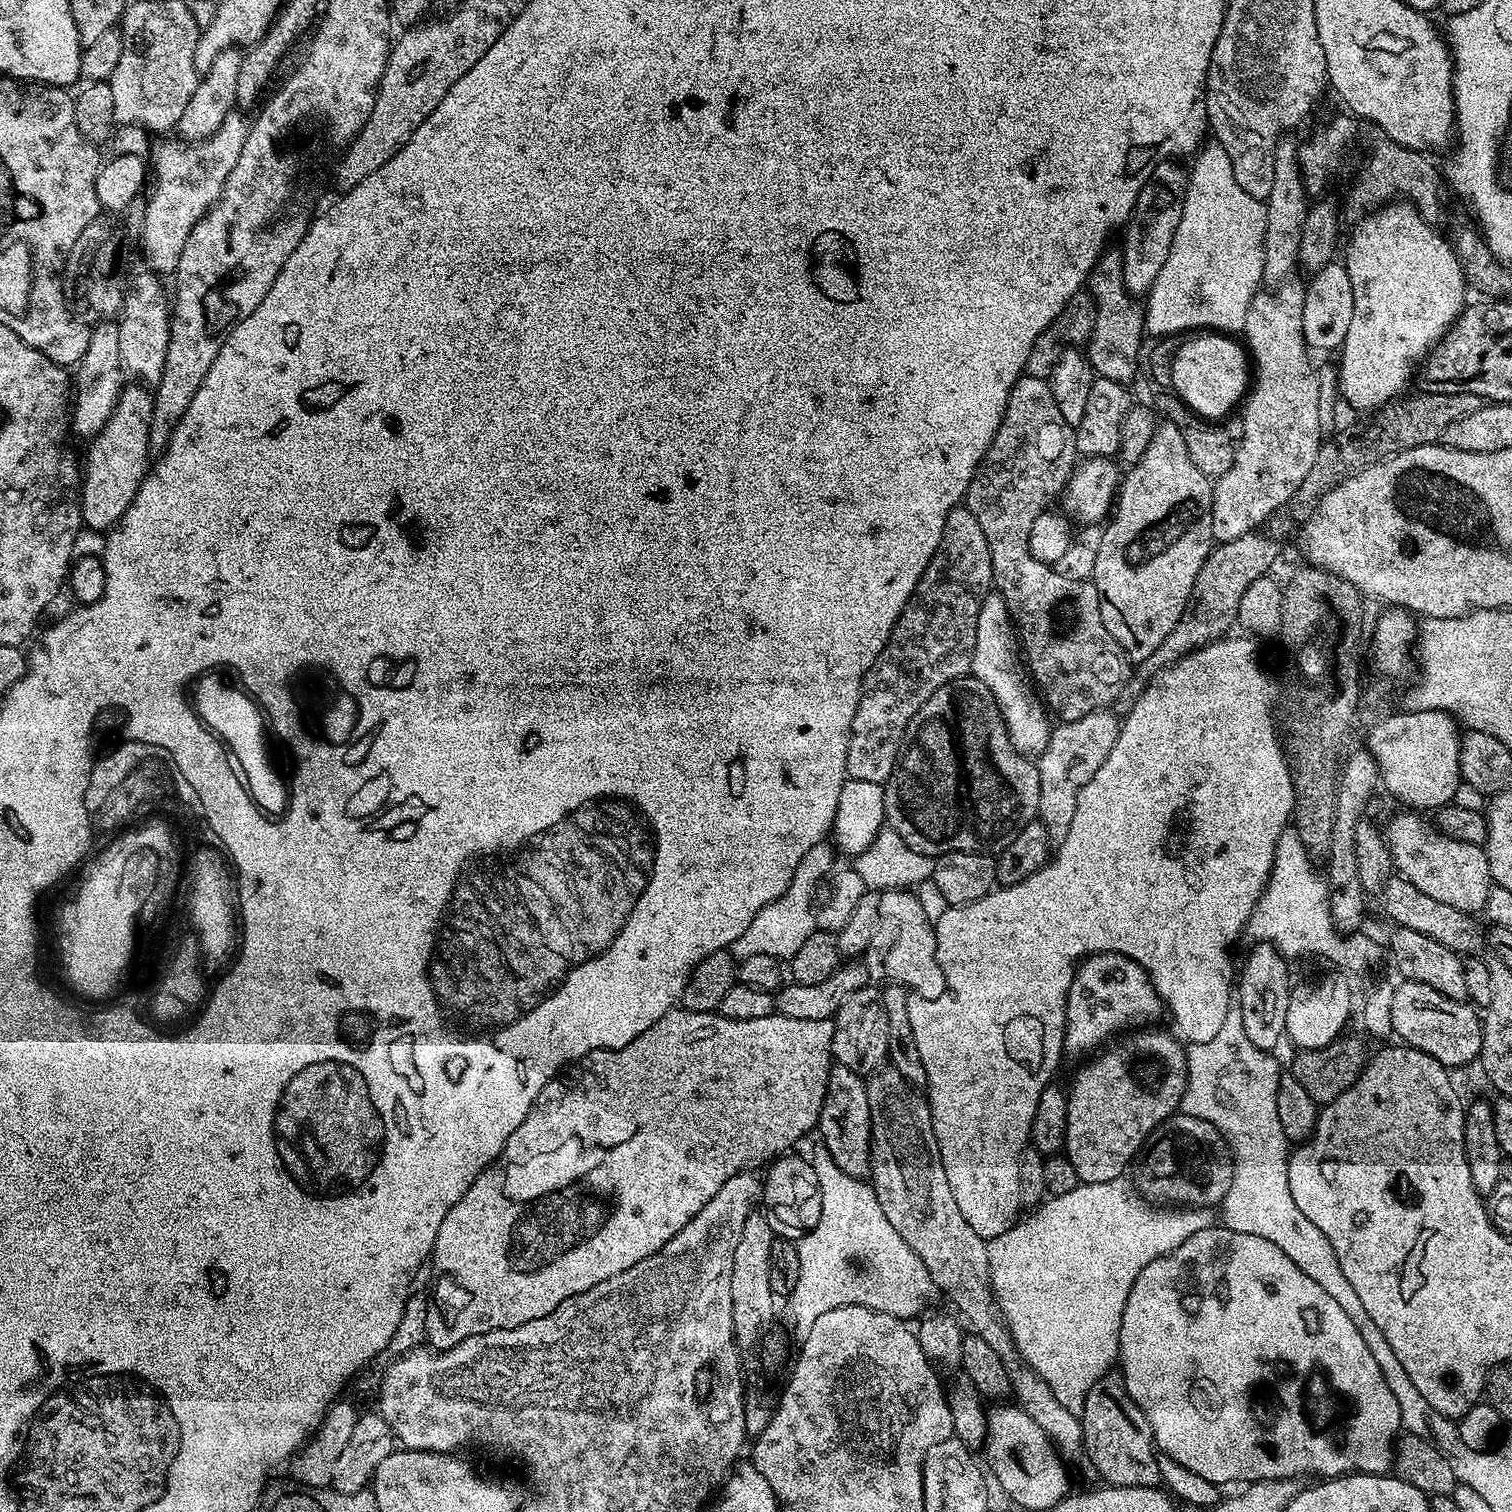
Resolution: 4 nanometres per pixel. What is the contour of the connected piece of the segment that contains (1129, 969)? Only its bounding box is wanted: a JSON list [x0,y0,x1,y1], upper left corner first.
[1065,952,1164,1057]

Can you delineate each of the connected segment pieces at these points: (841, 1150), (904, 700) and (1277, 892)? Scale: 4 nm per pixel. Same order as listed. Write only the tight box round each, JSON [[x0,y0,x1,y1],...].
[[818,1064,872,1177],[846,506,993,784],[1247,831,1379,973]]

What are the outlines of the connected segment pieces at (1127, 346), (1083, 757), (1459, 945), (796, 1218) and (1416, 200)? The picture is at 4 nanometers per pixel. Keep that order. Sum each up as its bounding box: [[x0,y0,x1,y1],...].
[[1086,251,1145,386],[1038,710,1121,842],[1382,874,1485,954],[762,1154,822,1242],[1352,138,1444,225]]

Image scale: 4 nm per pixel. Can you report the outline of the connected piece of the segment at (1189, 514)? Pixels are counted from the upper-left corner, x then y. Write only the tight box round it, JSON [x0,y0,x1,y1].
[1091,422,1214,662]

